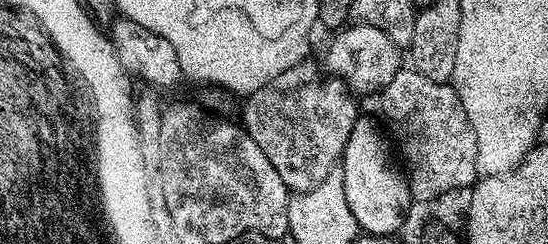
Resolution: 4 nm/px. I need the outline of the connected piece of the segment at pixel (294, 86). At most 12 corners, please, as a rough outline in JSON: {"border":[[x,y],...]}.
{"border":[[298,62],[246,95],[243,129],[291,192],[340,165],[361,114]]}

